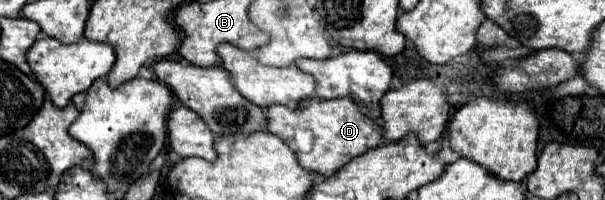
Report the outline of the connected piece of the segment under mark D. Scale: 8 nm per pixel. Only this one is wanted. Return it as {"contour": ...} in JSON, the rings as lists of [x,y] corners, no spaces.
{"contour":[[[310,97],[300,103],[298,109],[288,109],[284,105],[270,105],[268,107],[268,131],[284,139],[296,155],[302,167],[316,171],[324,177],[334,175],[340,171],[348,161],[358,157],[360,153],[378,147],[384,139],[382,125],[368,119],[360,107],[348,99],[318,99]]]}

